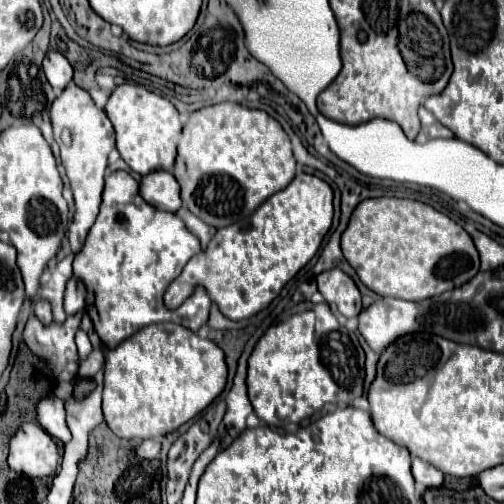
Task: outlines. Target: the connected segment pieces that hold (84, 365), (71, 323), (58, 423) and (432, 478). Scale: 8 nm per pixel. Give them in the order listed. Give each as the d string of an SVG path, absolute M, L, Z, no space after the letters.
M101 343L101 347L95 347L95 349L91 351L91 355L89 355L85 361L81 361L81 365L79 365L79 377L91 379L97 371L103 369L105 349L109 349L109 347L107 347L105 343Z
M84 309L76 315L68 316L62 324L53 323L48 326L41 325L41 323L31 315L29 321L27 321L27 327L25 327L25 331L23 331L23 339L25 339L27 347L31 349L31 353L33 353L35 357L41 357L41 359L45 359L45 361L49 363L49 371L53 373L53 377L55 377L59 383L69 383L69 381L73 379L75 371L77 371L77 361L79 361L79 357L77 357L77 347L75 347L73 337L75 337L79 325L80 328L86 332L93 328L92 320L85 312L86 310Z
M47 395L37 403L37 421L51 437L63 443L71 439L67 423L65 423L65 407L59 397Z
M413 459L411 473L413 473L415 481L425 489L433 489L443 483L443 473L437 467L433 467L431 463L425 463L421 459Z

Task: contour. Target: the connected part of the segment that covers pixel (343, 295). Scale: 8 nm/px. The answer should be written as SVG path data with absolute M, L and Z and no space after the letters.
M331 269L317 275L317 285L325 301L343 317L357 317L361 311L361 293L355 281L341 269Z

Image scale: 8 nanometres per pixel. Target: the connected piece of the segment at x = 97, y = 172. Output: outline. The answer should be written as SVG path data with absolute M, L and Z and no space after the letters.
M69 83L63 89L63 93L53 101L51 125L53 125L53 139L57 141L61 149L61 165L65 167L65 173L73 191L73 199L75 199L75 213L73 213L73 221L69 225L67 237L69 237L73 253L77 253L85 241L89 227L93 225L99 213L103 175L107 167L107 155L115 147L115 131L105 111L99 109L89 97L89 93L77 87L75 83Z

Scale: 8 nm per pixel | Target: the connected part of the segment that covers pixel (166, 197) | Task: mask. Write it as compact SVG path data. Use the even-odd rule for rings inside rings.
M153 171L143 175L139 181L139 193L149 205L161 211L177 211L181 207L179 183L167 171Z

